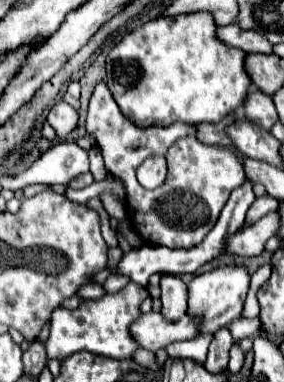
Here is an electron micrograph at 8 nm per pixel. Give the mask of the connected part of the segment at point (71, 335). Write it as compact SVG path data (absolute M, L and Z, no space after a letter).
M129 283L125 289L117 293L107 293L97 301L85 301L75 311L65 307L55 309L51 315L51 331L45 341L47 357L49 359L57 357L59 361L63 361L75 351L89 351L89 353L97 353L113 359L129 359L137 349L137 343L129 335L129 325L141 315L139 305L147 297L149 293L145 287Z

